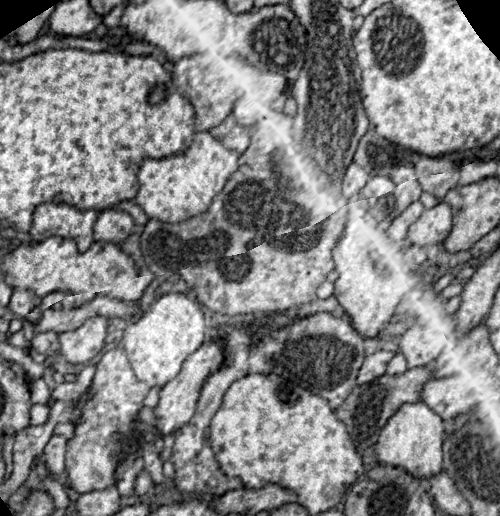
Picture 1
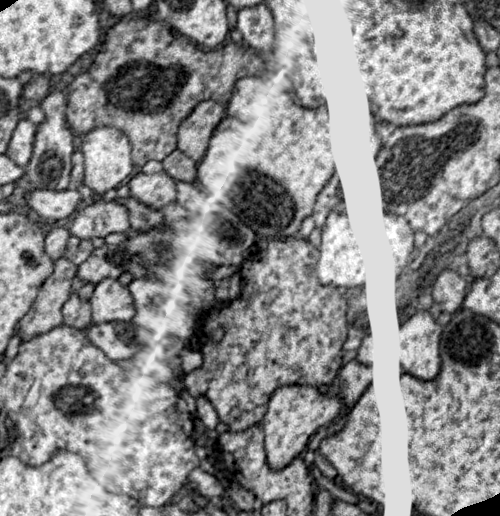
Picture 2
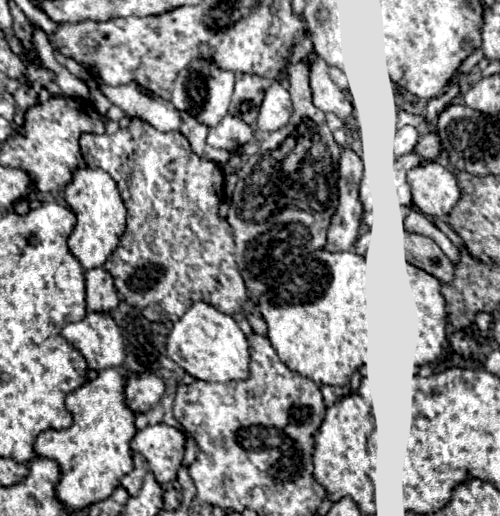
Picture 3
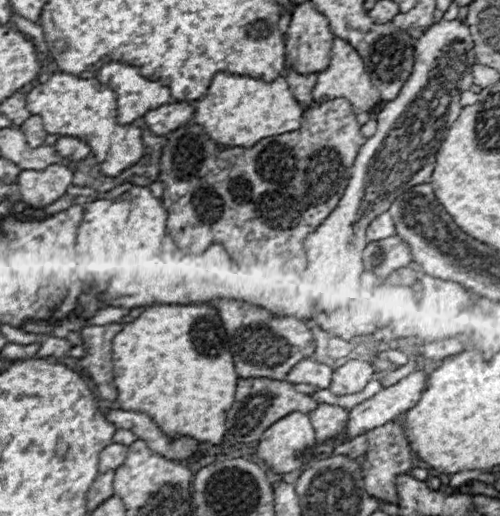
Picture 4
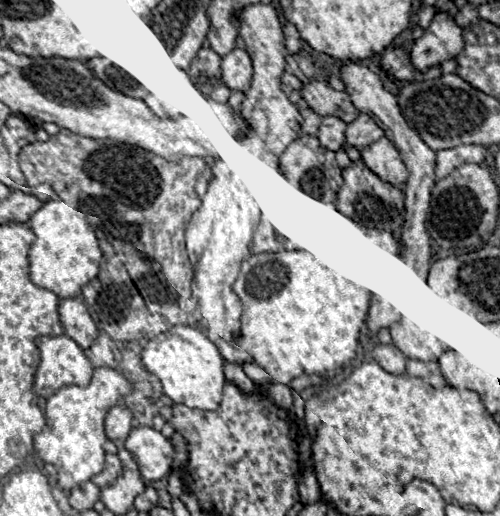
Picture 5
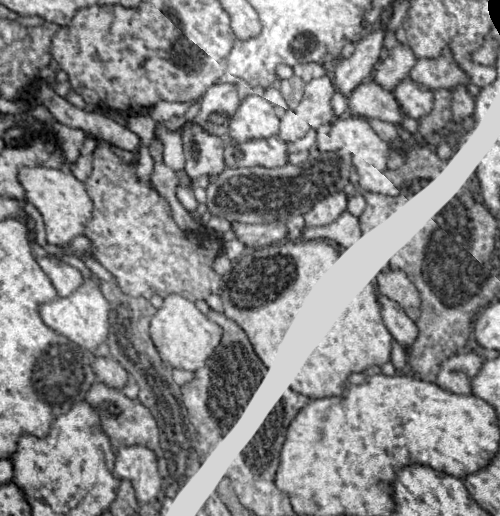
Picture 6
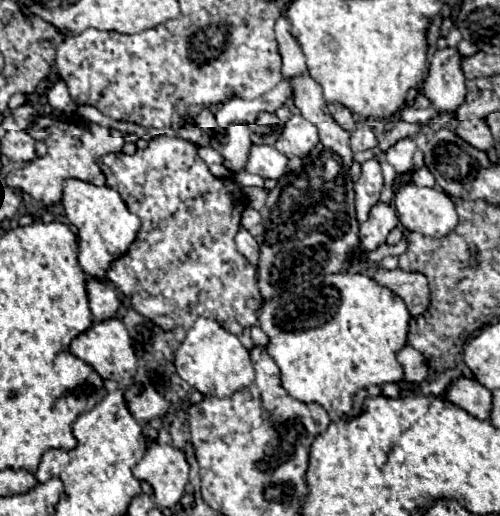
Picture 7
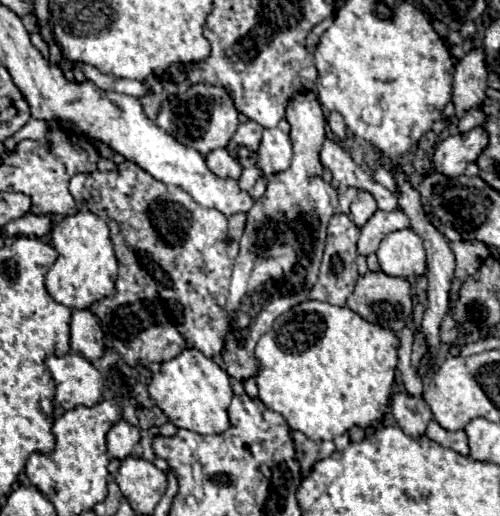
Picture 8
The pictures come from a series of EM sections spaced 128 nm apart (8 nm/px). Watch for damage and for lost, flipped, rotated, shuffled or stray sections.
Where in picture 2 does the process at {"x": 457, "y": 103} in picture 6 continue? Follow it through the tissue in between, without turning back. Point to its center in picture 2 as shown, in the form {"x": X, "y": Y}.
{"x": 37, "y": 88}

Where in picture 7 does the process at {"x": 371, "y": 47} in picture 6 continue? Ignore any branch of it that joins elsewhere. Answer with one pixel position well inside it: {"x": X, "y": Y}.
{"x": 400, "y": 155}

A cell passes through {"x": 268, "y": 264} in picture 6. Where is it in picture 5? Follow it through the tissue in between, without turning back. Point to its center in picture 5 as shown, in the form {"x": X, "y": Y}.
{"x": 301, "y": 311}

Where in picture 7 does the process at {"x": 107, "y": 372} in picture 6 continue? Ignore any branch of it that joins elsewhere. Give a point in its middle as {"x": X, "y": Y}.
{"x": 146, "y": 403}

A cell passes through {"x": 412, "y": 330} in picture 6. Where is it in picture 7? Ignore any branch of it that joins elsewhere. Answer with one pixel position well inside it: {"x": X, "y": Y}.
{"x": 416, "y": 367}

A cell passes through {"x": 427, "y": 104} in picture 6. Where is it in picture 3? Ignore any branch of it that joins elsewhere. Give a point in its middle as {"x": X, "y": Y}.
{"x": 488, "y": 95}

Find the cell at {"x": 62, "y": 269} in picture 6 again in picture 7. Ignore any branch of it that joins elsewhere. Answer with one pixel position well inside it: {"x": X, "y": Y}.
{"x": 104, "y": 300}

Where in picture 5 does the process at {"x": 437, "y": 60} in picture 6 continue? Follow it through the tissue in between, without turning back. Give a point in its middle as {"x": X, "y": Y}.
{"x": 493, "y": 63}

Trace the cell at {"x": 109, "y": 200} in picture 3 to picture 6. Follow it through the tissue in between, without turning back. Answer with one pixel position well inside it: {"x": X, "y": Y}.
{"x": 61, "y": 198}

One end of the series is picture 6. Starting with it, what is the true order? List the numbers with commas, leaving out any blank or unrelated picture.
6, 2, 7, 3, 8, 5, 4, 1

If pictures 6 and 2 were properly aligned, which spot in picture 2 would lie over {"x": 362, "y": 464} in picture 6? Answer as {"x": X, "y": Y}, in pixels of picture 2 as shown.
{"x": 422, "y": 47}

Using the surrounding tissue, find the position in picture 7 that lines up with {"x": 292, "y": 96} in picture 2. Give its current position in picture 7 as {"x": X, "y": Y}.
{"x": 371, "y": 385}

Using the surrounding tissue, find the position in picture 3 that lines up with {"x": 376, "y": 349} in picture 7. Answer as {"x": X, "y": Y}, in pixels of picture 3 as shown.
{"x": 358, "y": 325}

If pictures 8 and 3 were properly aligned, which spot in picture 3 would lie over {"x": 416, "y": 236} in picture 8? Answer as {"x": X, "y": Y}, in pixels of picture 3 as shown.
{"x": 447, "y": 176}

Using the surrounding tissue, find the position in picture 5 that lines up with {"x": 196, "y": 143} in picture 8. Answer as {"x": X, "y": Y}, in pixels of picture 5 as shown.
{"x": 140, "y": 98}

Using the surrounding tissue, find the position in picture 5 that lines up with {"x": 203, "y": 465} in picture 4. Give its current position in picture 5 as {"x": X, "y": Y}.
{"x": 428, "y": 245}

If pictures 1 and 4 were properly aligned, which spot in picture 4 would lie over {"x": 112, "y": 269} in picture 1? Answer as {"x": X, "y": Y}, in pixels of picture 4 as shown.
{"x": 131, "y": 151}

